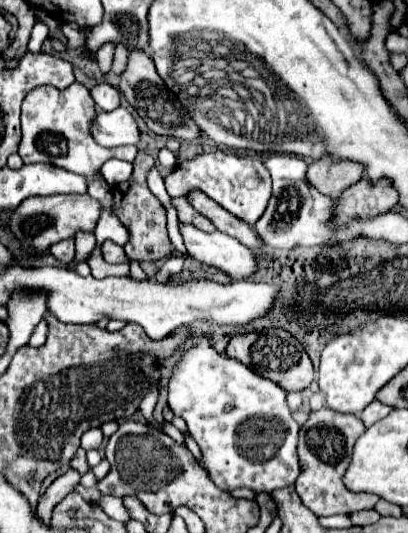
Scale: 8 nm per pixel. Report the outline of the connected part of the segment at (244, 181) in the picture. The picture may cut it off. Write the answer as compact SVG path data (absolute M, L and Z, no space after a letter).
M221 150L201 154L177 164L173 172L165 178L165 186L169 196L185 196L191 190L201 190L219 206L223 206L225 210L229 210L251 226L263 216L265 206L271 198L271 178L261 160L225 154Z

